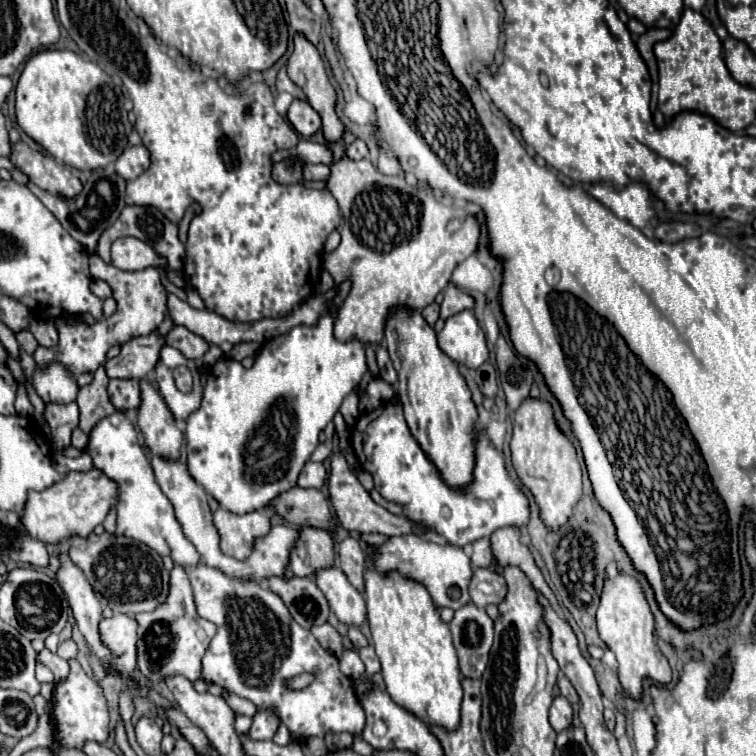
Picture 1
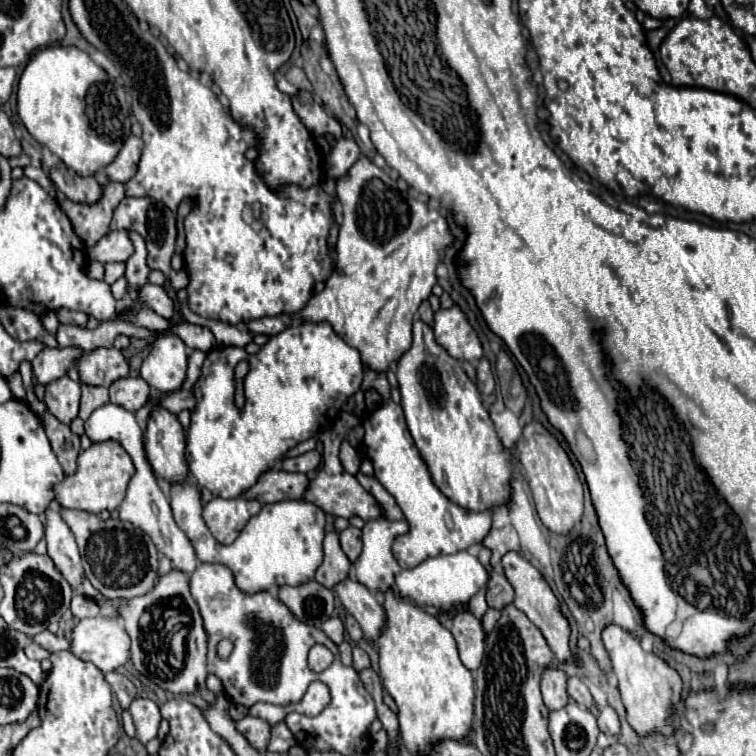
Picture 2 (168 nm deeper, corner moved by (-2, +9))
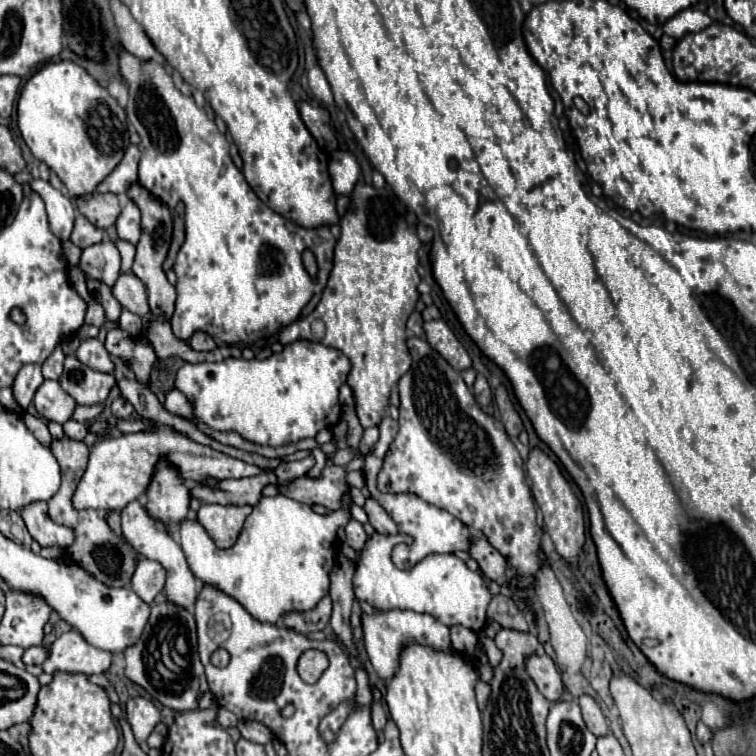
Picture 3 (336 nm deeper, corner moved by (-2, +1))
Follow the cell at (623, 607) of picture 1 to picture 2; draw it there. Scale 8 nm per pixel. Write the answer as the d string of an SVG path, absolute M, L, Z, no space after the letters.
M610 623L602 631L604 645L610 653L612 667L618 675L618 687L622 695L622 703L628 711L628 723L634 727L638 735L648 735L660 731L664 735L672 735L672 725L668 715L672 711L672 703L680 701L682 679L676 669L672 669L664 659L654 653L644 653L640 641L626 629L616 623Z

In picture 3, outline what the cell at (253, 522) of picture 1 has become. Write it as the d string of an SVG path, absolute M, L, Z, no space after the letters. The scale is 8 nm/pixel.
M200 505L198 523L206 529L220 549L236 543L244 519L252 513L250 505Z

